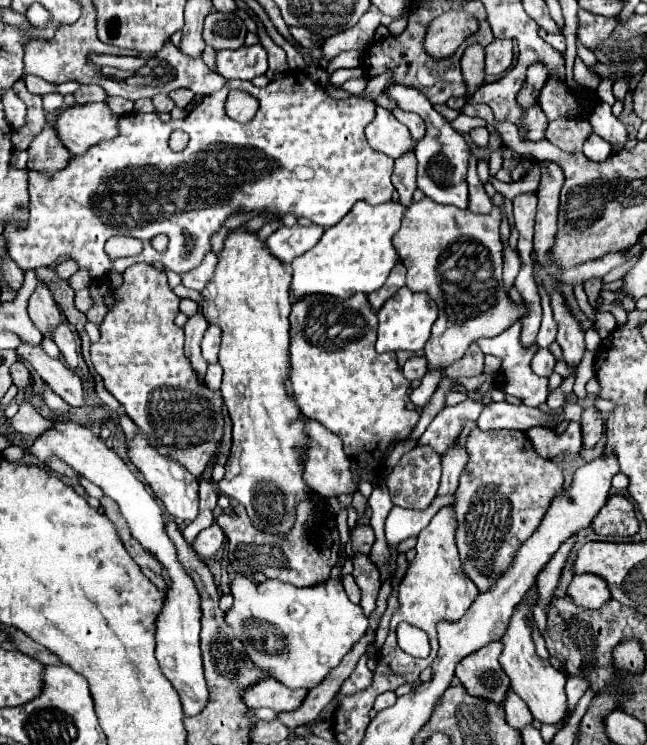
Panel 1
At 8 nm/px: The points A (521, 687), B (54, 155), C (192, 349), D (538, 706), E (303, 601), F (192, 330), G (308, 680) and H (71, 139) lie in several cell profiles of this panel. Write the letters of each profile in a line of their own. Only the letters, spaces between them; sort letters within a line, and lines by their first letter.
A D
B
C F
E G
H

